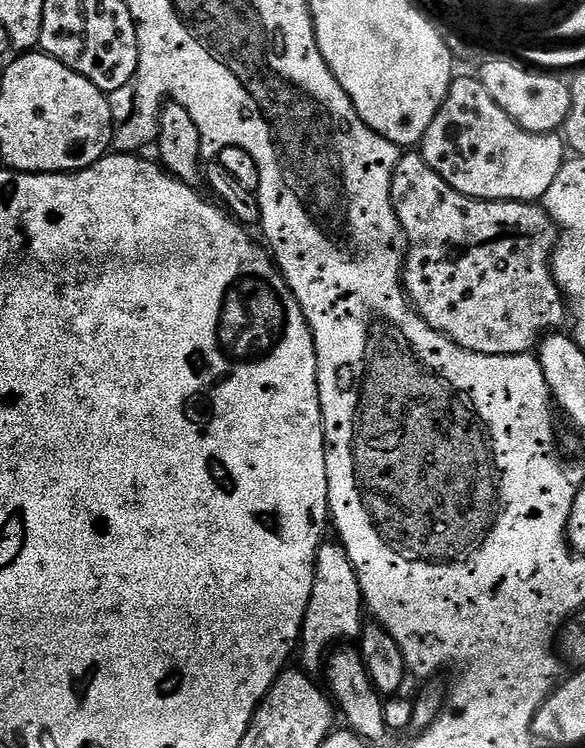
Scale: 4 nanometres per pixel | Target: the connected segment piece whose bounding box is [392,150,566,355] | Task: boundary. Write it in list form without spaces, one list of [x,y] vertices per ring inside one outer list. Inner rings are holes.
[[[416,150],[405,151],[400,157],[397,169],[394,170],[393,174],[392,200],[393,206],[400,216],[403,231],[406,233],[403,287],[411,307],[416,310],[432,329],[444,336],[448,336],[457,346],[464,348],[466,351],[484,355],[486,346],[478,346],[478,302],[480,300],[486,302],[486,292],[532,292],[532,294],[524,296],[524,302],[526,302],[526,298],[532,298],[530,302],[532,304],[540,302],[540,308],[542,308],[546,302],[552,300],[552,308],[556,306],[556,310],[566,310],[566,301],[556,284],[556,279],[552,277],[552,254],[558,239],[558,229],[556,223],[552,220],[552,215],[539,203],[522,200],[472,200],[469,196],[458,194],[458,190],[454,190],[454,186],[450,186],[441,176],[434,174],[434,170],[430,170],[430,166],[425,162],[419,151]]]

